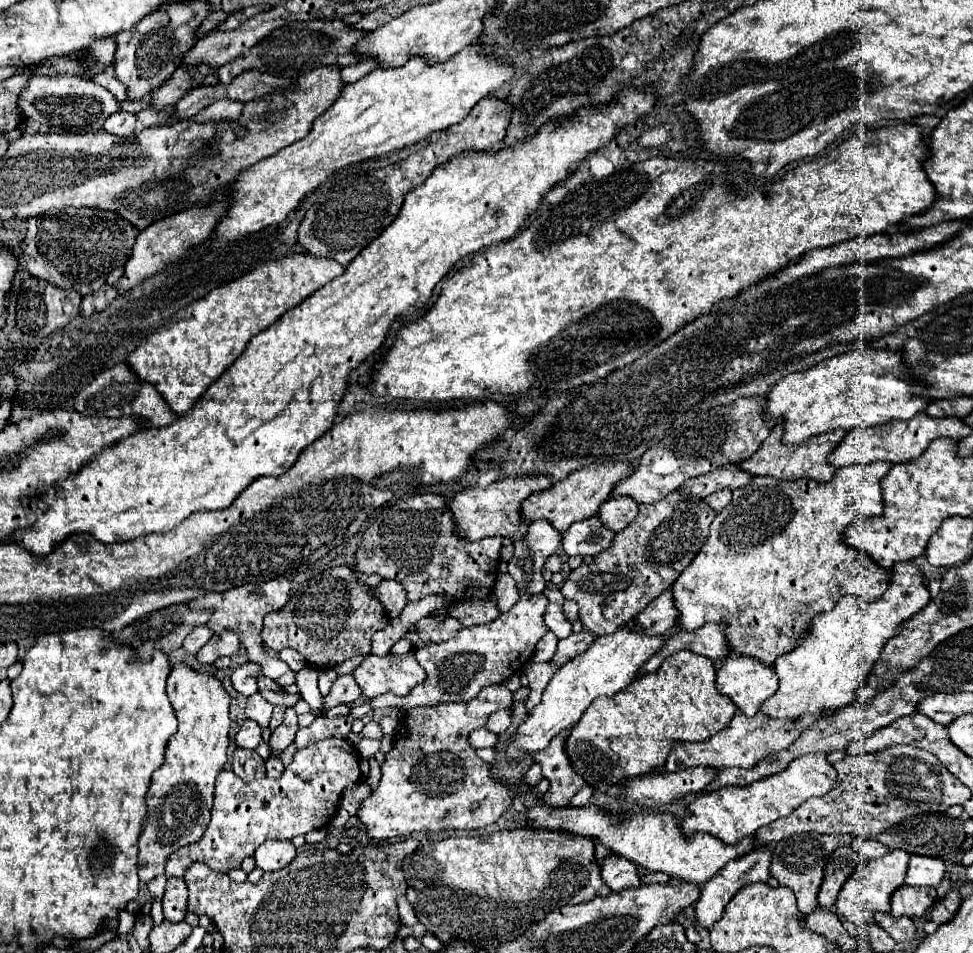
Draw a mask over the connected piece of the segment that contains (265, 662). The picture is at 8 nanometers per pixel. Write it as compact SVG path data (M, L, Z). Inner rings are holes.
M282 575L267 581L267 583L259 583L259 585L241 585L241 587L233 587L229 591L223 591L223 593L207 593L195 601L189 601L187 605L191 609L215 609L215 615L207 623L213 629L213 633L221 633L225 629L233 629L235 633L239 633L241 643L247 647L249 659L263 667L265 677L279 679L281 675L285 675L289 671L289 665L283 663L281 659L269 657L269 653L261 645L261 629L263 629L263 617L271 611L279 611L287 603L291 587L291 580Z

